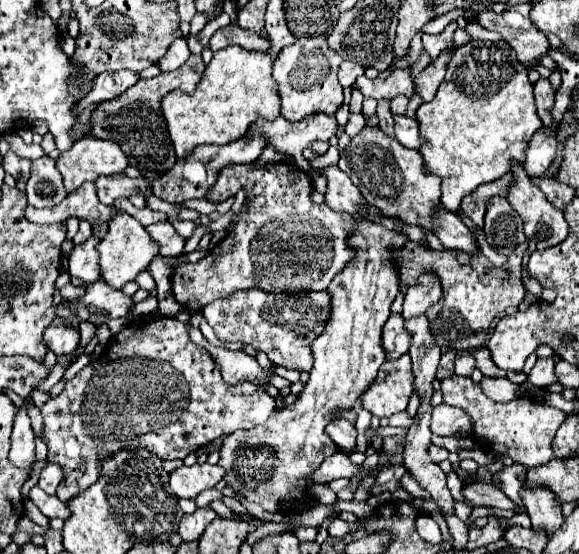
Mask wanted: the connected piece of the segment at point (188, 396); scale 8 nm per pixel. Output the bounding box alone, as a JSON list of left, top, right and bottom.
[41,317,275,503]

